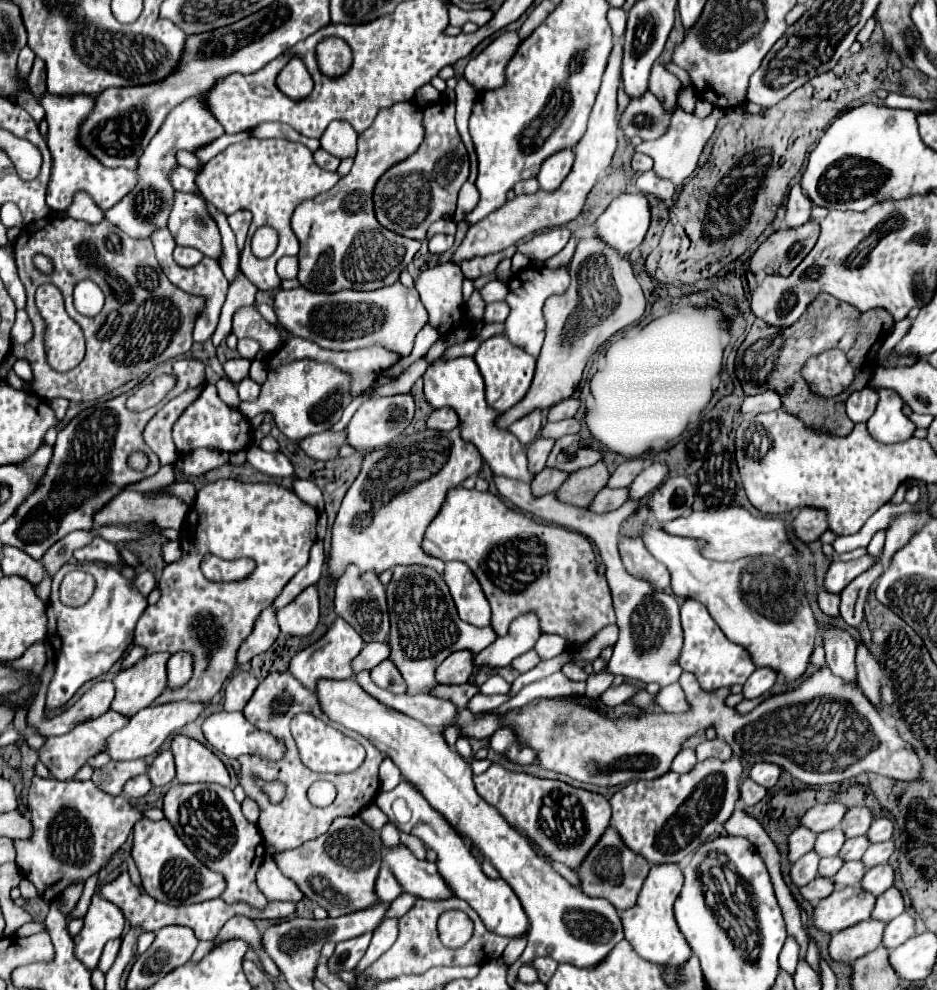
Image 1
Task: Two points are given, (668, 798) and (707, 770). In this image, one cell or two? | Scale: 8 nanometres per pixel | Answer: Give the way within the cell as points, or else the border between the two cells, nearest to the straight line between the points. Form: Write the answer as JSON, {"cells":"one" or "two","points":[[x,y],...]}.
{"cells":"one","points":[[672,802],[687,788]]}

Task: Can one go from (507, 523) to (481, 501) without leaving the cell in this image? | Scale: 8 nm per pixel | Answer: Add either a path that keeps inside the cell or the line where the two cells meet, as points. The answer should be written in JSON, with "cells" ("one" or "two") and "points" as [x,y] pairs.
{"cells":"one","points":[[492,515]]}

